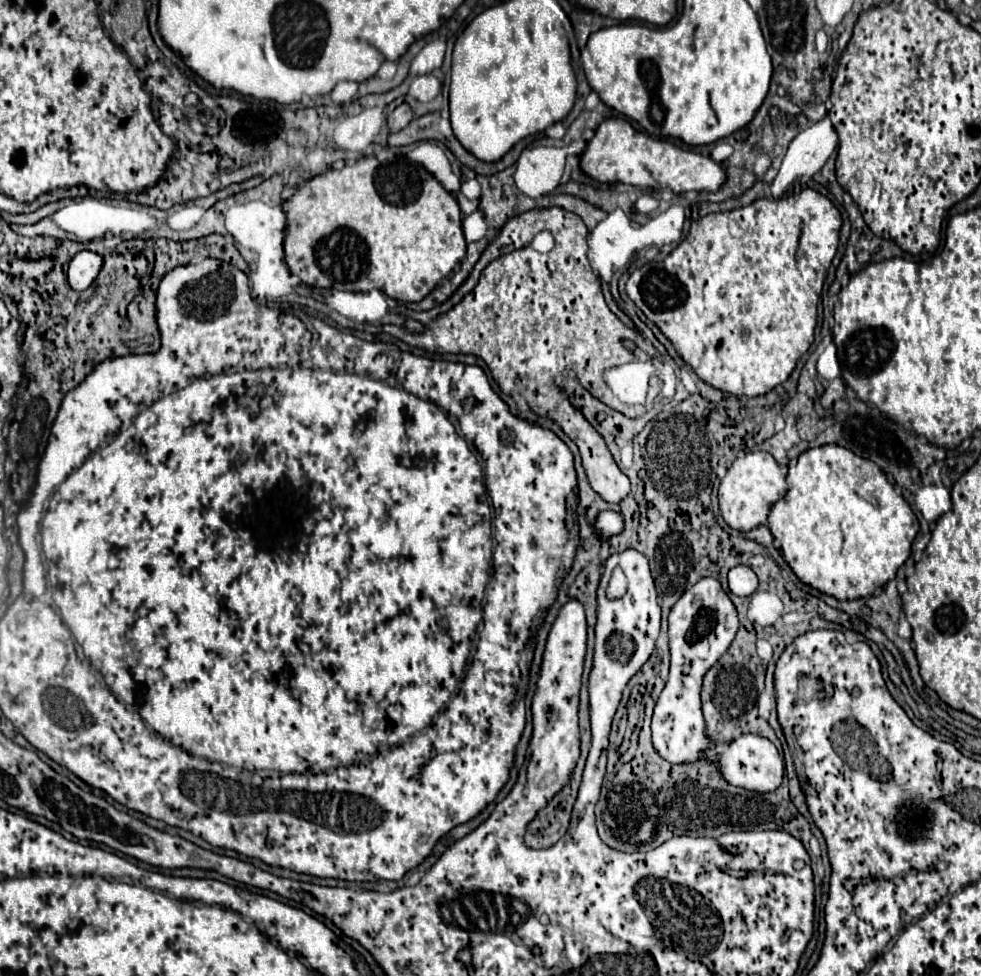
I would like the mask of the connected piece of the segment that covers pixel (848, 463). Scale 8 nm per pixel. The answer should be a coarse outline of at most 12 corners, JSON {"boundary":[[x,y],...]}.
{"boundary":[[804,451],[768,529],[802,583],[860,599],[920,527],[876,463]]}

